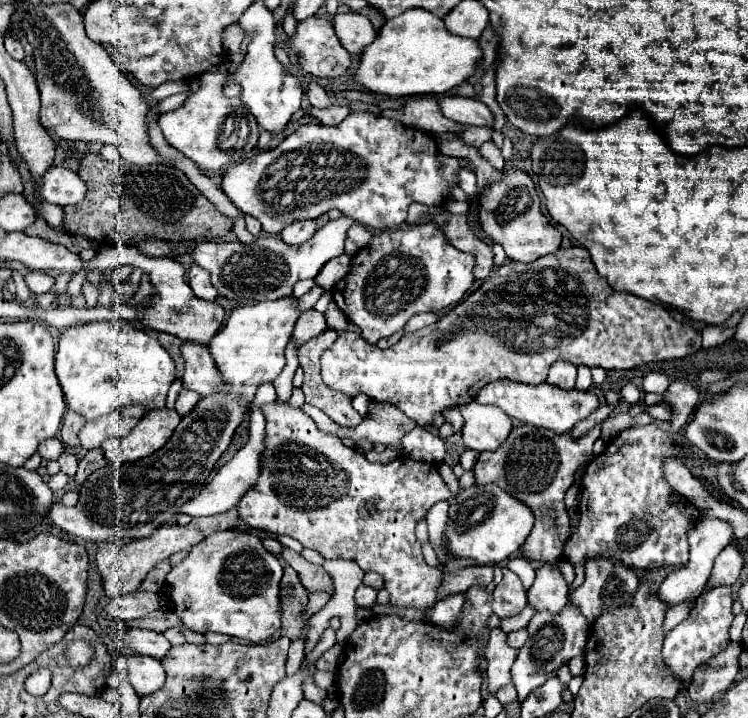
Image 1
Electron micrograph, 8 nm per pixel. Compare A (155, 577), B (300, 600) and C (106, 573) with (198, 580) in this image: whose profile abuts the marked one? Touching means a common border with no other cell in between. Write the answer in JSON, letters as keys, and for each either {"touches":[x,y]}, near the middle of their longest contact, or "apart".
{"A":{"touches":[165,579]},"B":{"touches":[279,596]},"C":{"touches":[209,536]}}

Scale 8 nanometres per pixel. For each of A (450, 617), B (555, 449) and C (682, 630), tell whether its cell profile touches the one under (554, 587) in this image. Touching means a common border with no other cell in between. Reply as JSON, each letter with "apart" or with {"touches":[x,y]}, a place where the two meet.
{"A":"apart","B":{"touches":[551,562]},"C":"apart"}

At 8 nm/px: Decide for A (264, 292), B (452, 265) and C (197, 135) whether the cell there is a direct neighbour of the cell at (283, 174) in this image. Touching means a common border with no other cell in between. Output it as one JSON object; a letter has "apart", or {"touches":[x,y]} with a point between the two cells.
{"A":{"touches":[350,216]},"B":{"touches":[389,228]},"C":{"touches":[240,162]}}

